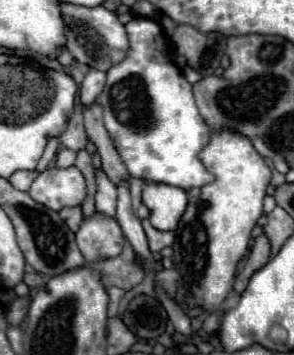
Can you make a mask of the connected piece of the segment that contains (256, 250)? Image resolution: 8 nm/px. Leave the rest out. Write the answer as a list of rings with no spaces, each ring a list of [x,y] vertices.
[[[260,235],[260,237],[254,239],[254,245],[252,245],[250,255],[248,255],[248,259],[246,259],[246,265],[244,265],[244,269],[242,269],[242,271],[238,273],[238,277],[236,277],[234,291],[242,293],[242,291],[246,289],[246,285],[248,285],[250,277],[252,277],[260,267],[264,267],[264,265],[268,263],[268,259],[270,259],[270,243],[268,243],[268,237],[266,237],[266,235]]]

